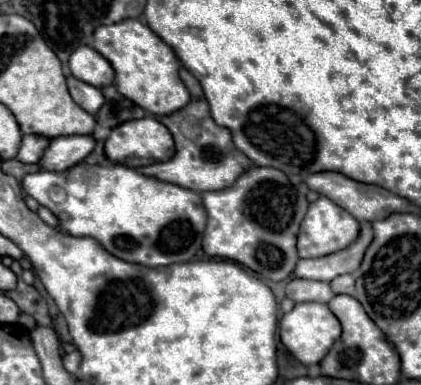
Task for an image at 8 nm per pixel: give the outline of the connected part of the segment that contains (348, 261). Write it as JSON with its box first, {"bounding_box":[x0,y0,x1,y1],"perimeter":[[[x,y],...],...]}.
{"bounding_box":[295,224,373,282],"perimeter":[[[363,224],[357,240],[349,244],[343,250],[337,250],[329,256],[321,258],[307,258],[299,260],[295,268],[297,278],[307,278],[307,280],[323,280],[331,282],[333,278],[341,274],[353,274],[361,266],[361,256],[365,256],[365,248],[373,242],[373,228],[371,224]]]}

